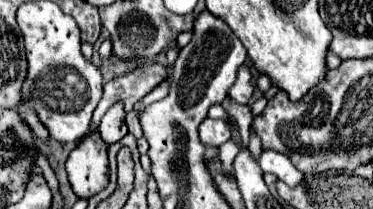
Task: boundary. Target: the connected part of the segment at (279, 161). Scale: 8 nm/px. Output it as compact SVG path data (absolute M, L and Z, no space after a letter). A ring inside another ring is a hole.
M262 151L258 157L258 163L262 167L262 171L266 173L274 173L280 181L284 181L286 185L294 187L296 183L302 183L304 173L300 173L292 161L288 161L288 157L284 157L284 153L276 153L276 151Z

